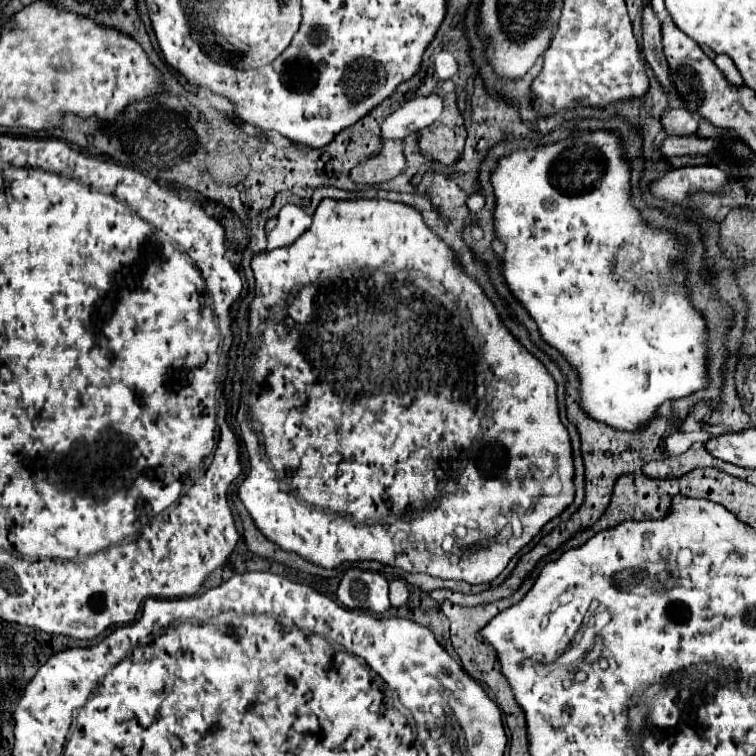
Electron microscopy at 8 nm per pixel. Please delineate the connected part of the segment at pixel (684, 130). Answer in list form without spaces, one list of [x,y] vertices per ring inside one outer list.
[[[684,108],[666,112],[662,116],[662,124],[666,134],[694,134],[698,130],[698,120]]]

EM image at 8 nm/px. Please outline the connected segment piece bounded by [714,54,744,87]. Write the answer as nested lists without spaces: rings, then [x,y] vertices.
[[[716,54],[714,63],[724,73],[730,84],[736,87],[744,85],[740,72],[738,72],[738,69],[729,56],[726,56],[725,54]]]

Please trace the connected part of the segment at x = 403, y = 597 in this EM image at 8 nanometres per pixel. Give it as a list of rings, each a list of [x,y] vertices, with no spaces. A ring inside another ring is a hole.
[[[402,578],[390,580],[390,602],[392,606],[400,606],[408,600],[408,586]]]

